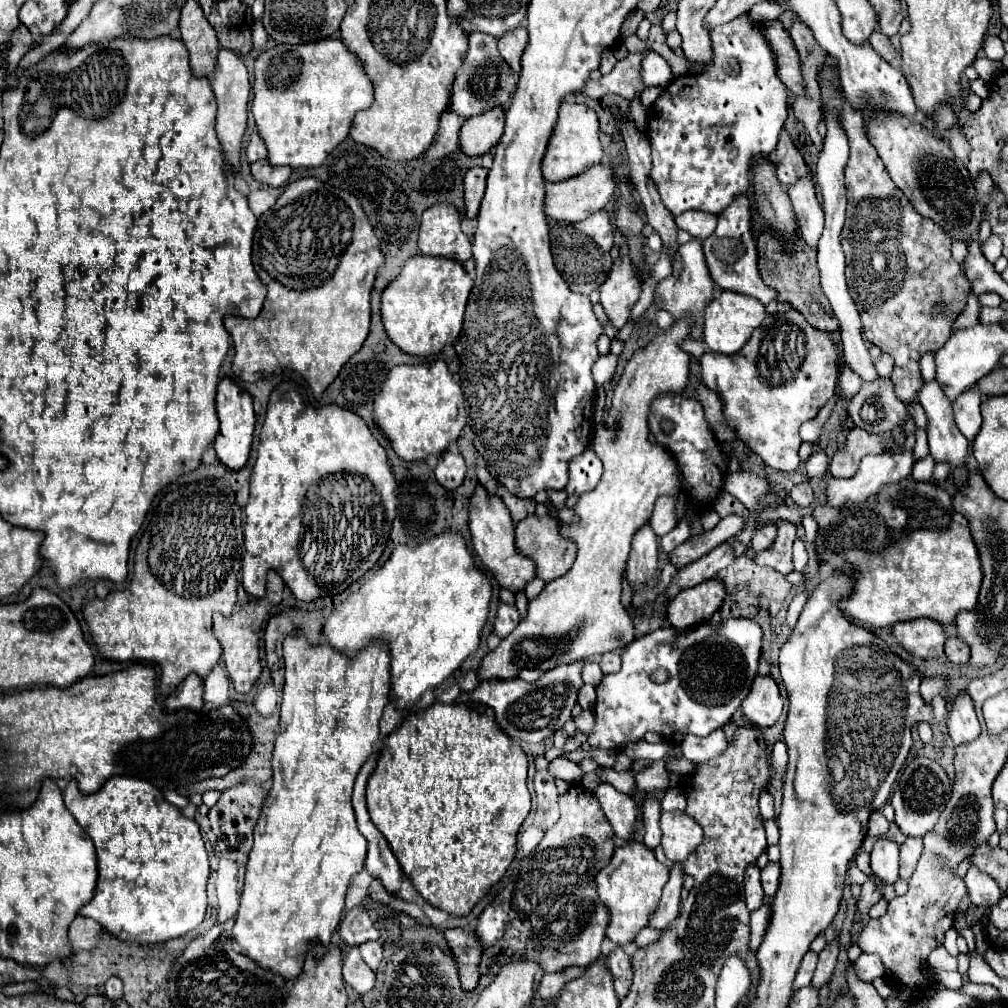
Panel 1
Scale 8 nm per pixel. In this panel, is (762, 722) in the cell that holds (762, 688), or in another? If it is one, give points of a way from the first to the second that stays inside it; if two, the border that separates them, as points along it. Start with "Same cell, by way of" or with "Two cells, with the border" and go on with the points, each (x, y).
Same cell, by way of (759, 707)

